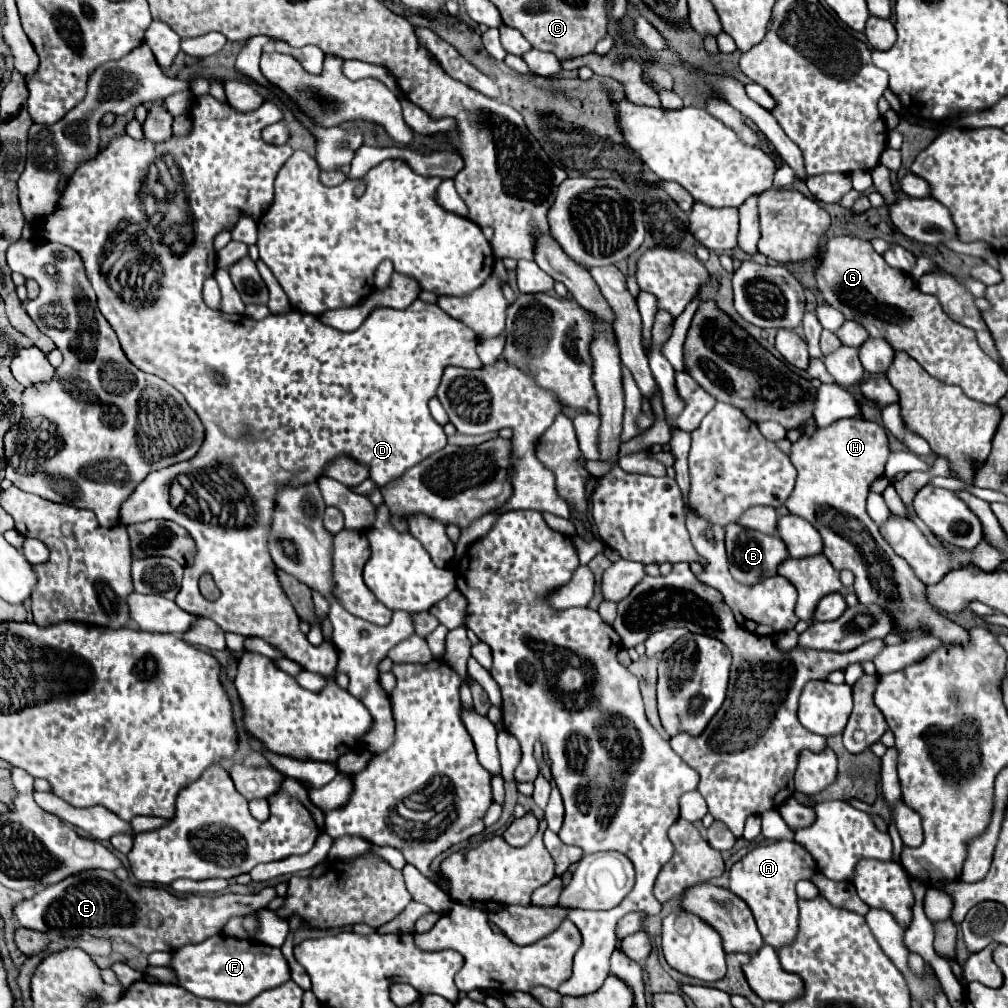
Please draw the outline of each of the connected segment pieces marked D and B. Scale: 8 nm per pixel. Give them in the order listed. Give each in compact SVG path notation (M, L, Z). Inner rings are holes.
M200 96L196 98L190 114L194 118L192 132L184 138L168 140L166 152L176 154L176 164L184 174L184 194L188 196L196 234L192 250L186 250L184 254L172 252L172 246L164 244L162 234L156 232L148 214L142 210L140 178L144 178L144 170L150 166L152 142L138 142L130 136L112 140L104 152L98 152L98 156L88 160L84 166L78 166L60 198L60 208L46 216L40 230L44 230L48 240L62 242L80 252L88 278L96 290L98 308L114 328L128 360L142 372L154 374L172 384L204 424L204 446L198 454L192 460L148 474L148 478L140 482L132 496L122 504L122 524L128 526L164 518L184 526L192 534L198 554L196 562L184 570L184 582L176 596L176 604L190 614L214 620L224 632L264 638L280 648L284 657L302 664L304 670L332 678L328 688L314 694L302 688L294 676L282 672L270 658L256 652L244 652L238 660L234 684L244 704L244 724L248 732L262 740L270 752L302 760L312 758L318 762L338 762L346 750L362 746L362 738L368 728L372 730L372 716L360 700L336 686L333 679L338 662L335 646L326 641L314 646L306 640L306 634L300 630L298 614L280 584L278 566L272 564L268 550L276 494L282 486L296 488L316 482L332 458L348 456L362 466L368 466L372 480L378 486L386 486L394 478L400 478L404 470L420 464L436 450L442 450L446 446L446 434L430 416L428 400L436 396L436 388L446 366L482 366L476 354L478 338L472 328L464 326L464 322L450 318L436 304L422 300L412 302L406 310L376 308L354 332L340 332L324 326L316 316L302 312L290 312L284 316L270 314L268 318L256 322L248 316L228 316L220 310L206 308L202 300L202 284L216 270L216 250L212 246L214 236L220 230L230 230L242 210L250 212L256 220L264 214L264 208L270 206L268 202L272 202L274 196L274 178L294 150L290 146L266 144L260 136L264 126L282 120L280 108L272 102L264 102L250 114L240 114L212 96ZM144 234L152 244L152 252L158 256L162 274L158 278L160 288L150 304L146 304L146 298L138 298L138 294L128 294L124 290L116 292L102 272L102 264L112 250L140 250L140 242L144 242L140 236ZM180 474L192 474L198 484L204 486L200 494L200 514L196 518L190 518L184 508L174 508L170 504L170 486ZM206 572L214 578L220 590L220 598L214 602L208 602L198 590L198 580Z
M740 524L726 526L726 554L730 564L730 574L740 584L756 584L764 578L776 576L778 566L788 558L788 548L780 542L778 536L766 536L762 532L754 532Z

